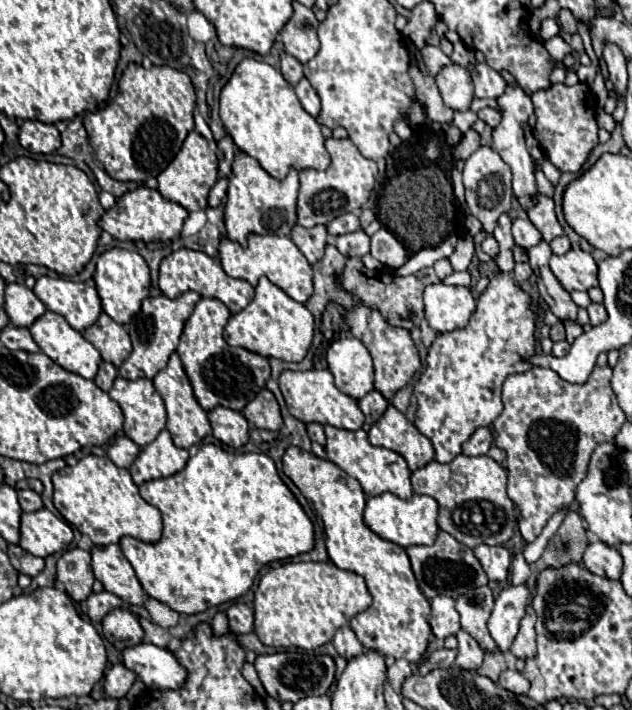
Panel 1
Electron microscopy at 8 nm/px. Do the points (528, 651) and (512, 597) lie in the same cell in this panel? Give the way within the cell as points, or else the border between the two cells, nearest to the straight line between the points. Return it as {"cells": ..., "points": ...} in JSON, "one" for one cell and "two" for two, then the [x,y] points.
{"cells":"two","points":[[510,651],[511,646],[513,645],[515,638],[517,637],[521,618],[525,616],[525,610],[527,609],[527,606],[530,605]]}

